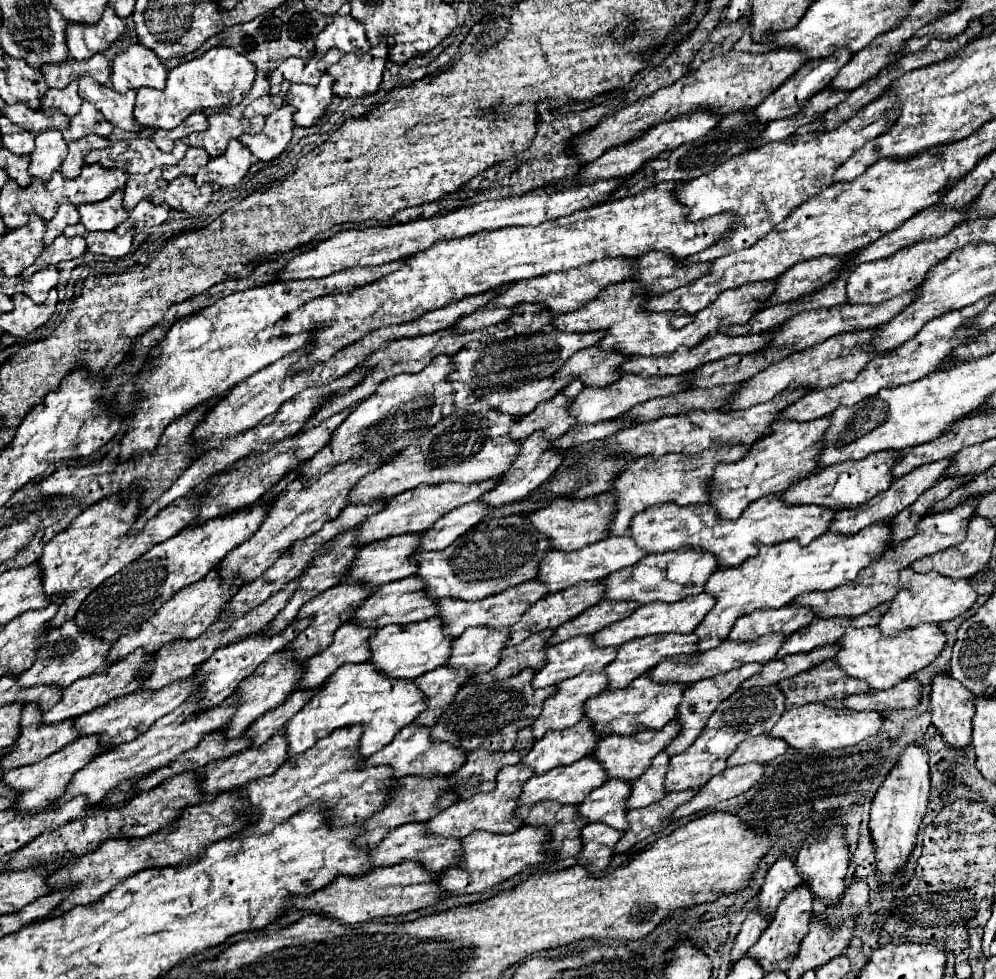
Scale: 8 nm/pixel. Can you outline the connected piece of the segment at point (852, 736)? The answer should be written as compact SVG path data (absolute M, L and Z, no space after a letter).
M805 704L795 706L783 712L781 720L769 732L775 738L785 740L791 748L817 748L817 750L835 750L855 746L861 740L873 736L881 728L881 714L877 712L857 712L857 710L835 710L825 704Z

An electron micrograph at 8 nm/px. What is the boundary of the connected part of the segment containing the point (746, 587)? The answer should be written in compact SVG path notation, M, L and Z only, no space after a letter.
M877 522L853 536L827 532L809 546L789 540L775 546L761 546L755 558L745 560L735 568L719 568L705 584L705 592L715 598L715 606L693 630L699 638L697 648L711 650L719 646L731 632L737 618L761 608L787 606L795 596L813 590L833 590L845 582L853 582L861 568L877 560L889 546L887 522Z

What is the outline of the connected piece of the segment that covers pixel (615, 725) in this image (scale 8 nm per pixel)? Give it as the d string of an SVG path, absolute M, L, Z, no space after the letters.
M639 676L637 680L633 680L633 684L629 684L623 690L605 690L593 698L589 698L585 702L585 718L593 722L593 732L599 736L605 734L621 734L621 736L629 736L633 732L637 732L639 726L645 728L663 728L669 720L673 720L677 706L681 702L685 686L681 684L673 684L673 682L665 682L665 684L657 684L647 676Z

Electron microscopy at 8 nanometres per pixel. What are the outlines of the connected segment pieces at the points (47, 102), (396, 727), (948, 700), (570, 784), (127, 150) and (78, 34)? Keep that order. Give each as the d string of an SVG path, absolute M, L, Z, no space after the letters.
M73 80L69 86L63 90L59 88L49 88L45 96L41 96L41 106L43 108L57 108L67 116L75 116L81 108L81 98L77 94L77 80Z
M345 664L315 692L315 696L287 722L287 754L299 756L311 748L319 738L329 736L337 728L345 726L363 726L357 752L361 758L369 758L379 752L393 736L409 726L419 712L425 710L423 692L413 684L413 680L393 680L377 672L373 664Z
M945 672L933 676L931 684L931 720L951 748L971 744L971 718L975 714L975 696Z
M581 758L573 762L571 766L557 766L541 776L533 776L525 782L519 798L517 798L517 808L521 806L533 806L539 802L561 802L561 804L579 804L593 788L601 786L607 782L607 776L603 768L593 760L593 758Z
M147 138L121 140L103 150L93 150L85 156L87 164L99 164L103 168L119 168L127 174L145 174L153 168L163 168L167 164L177 164L187 150L185 140L179 140L173 152L163 154Z
M105 6L105 12L97 24L67 24L65 40L69 56L85 60L95 52L103 52L113 40L117 40L125 30L123 20L113 12L111 6Z

